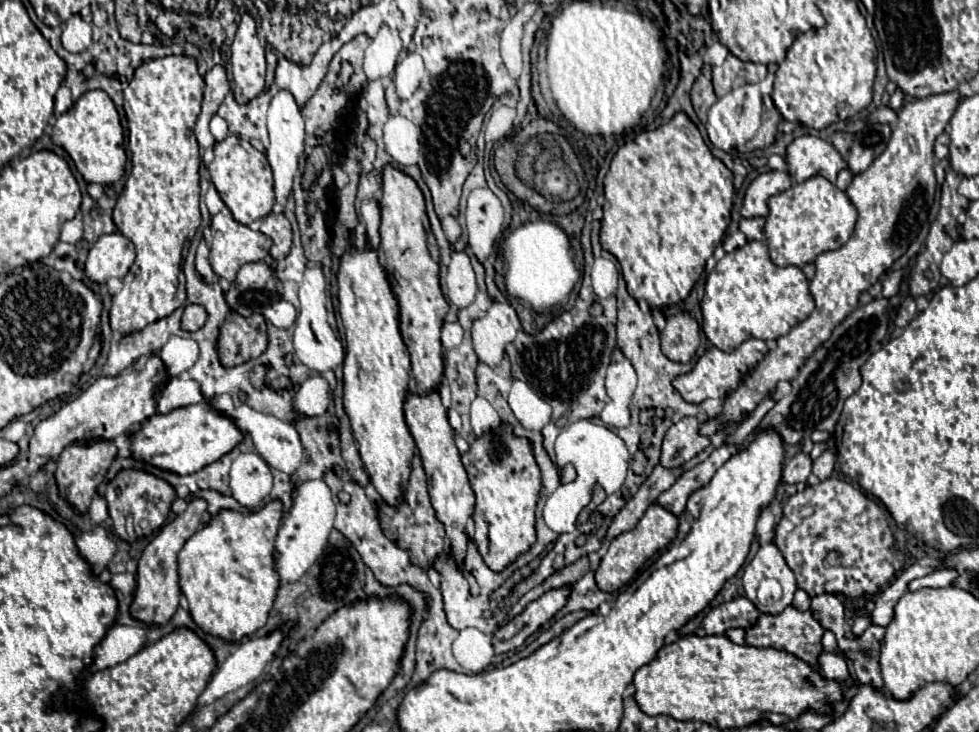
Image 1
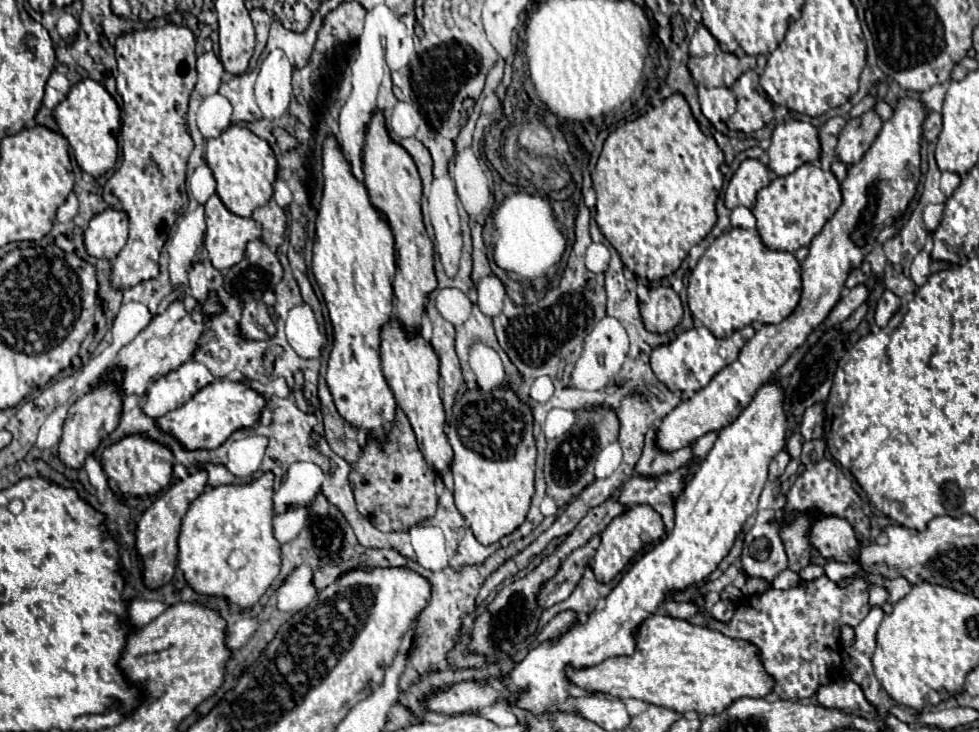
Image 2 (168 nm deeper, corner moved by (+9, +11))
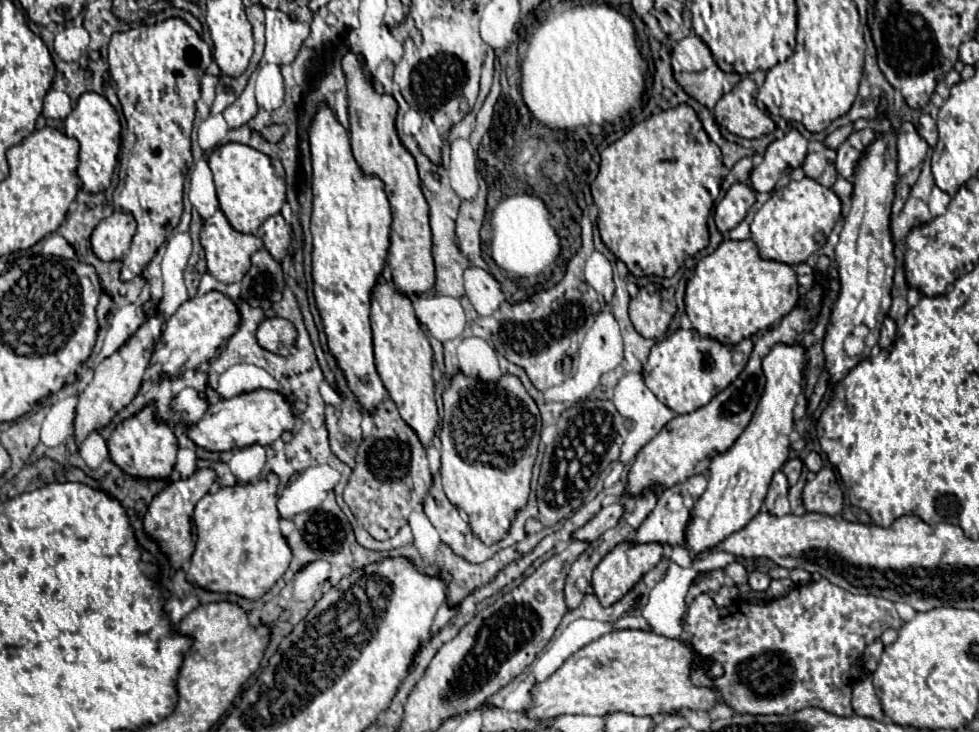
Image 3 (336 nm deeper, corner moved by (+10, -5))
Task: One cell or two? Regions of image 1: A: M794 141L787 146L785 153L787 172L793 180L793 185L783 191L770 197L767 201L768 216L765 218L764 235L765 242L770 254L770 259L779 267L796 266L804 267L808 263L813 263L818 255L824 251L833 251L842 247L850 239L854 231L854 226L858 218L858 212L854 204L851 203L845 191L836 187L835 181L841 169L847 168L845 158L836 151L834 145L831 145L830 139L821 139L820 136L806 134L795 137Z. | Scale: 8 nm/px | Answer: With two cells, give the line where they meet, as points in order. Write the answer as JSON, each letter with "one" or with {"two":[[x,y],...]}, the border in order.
{"A":{"two":[[793,182],[801,182],[810,176],[820,175],[834,184]]}}

